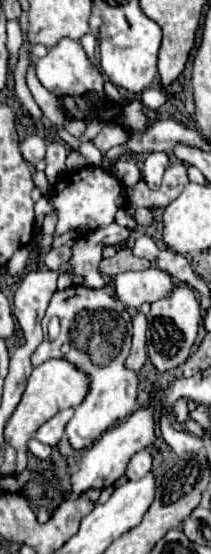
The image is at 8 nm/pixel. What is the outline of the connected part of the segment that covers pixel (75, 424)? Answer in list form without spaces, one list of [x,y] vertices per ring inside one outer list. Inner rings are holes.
[[[72,285],[64,291],[56,291],[50,299],[48,311],[42,319],[44,341],[34,351],[32,365],[38,367],[42,359],[64,359],[88,375],[88,395],[76,407],[74,417],[66,425],[70,445],[78,451],[88,449],[108,427],[134,411],[138,395],[138,373],[128,369],[124,363],[130,355],[130,327],[132,319],[112,285],[102,289]],[[48,315],[56,315],[60,319],[60,335],[54,341],[48,337]]]

